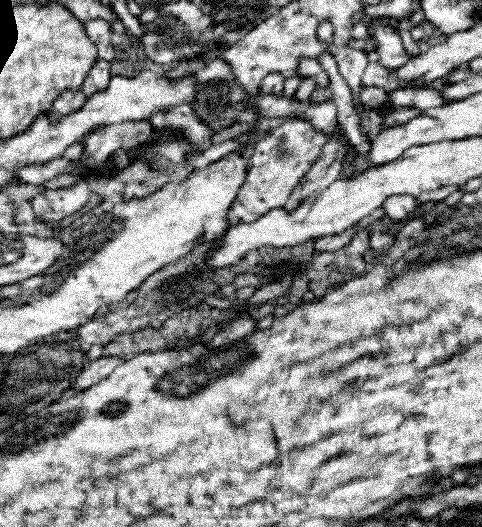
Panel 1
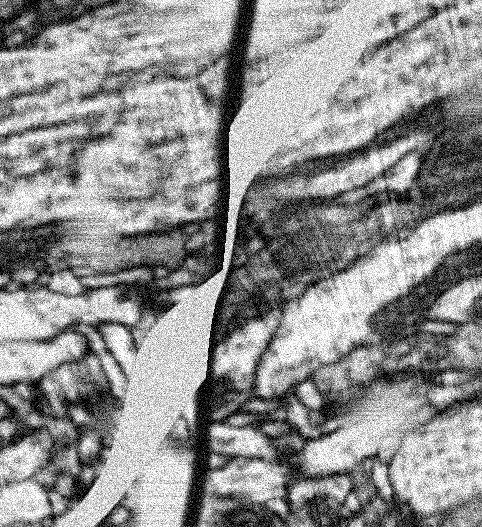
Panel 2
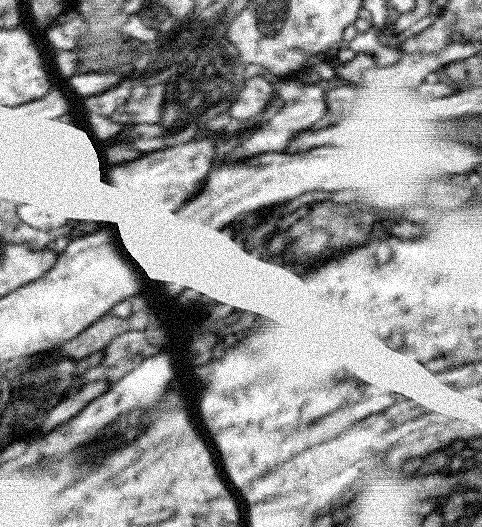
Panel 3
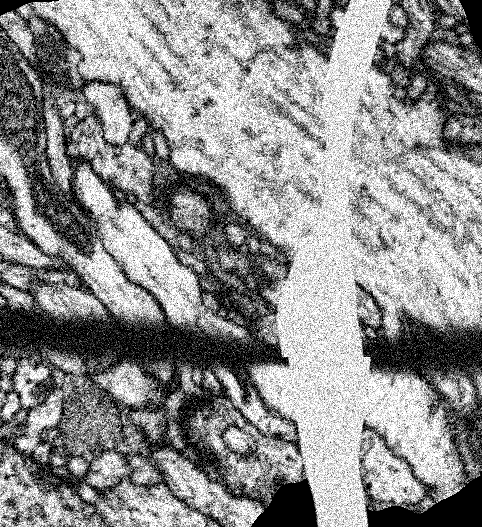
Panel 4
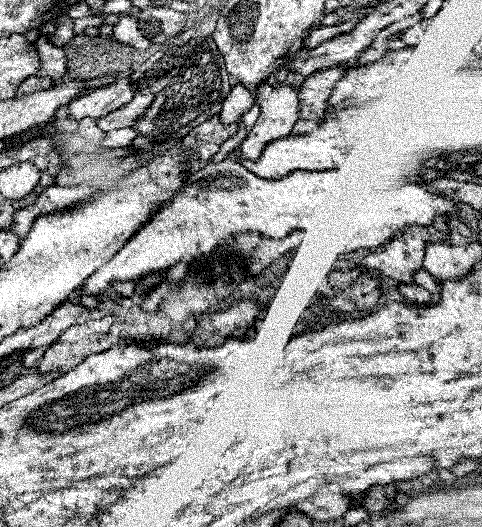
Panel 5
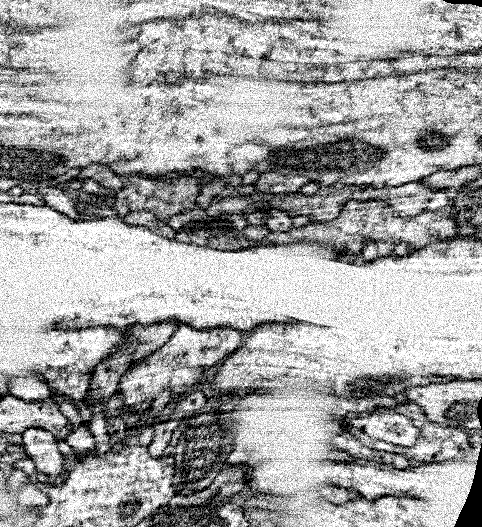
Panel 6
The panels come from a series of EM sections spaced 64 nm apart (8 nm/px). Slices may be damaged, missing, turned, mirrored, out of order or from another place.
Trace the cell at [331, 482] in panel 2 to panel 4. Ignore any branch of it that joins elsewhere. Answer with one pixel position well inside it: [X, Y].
[47, 414]

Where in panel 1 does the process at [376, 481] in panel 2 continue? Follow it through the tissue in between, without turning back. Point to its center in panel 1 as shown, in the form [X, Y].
[99, 33]

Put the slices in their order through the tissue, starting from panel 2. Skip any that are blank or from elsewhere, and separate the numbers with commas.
2, 1, 6, 3, 5, 4

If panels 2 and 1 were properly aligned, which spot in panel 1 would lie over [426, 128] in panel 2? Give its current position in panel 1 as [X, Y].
[76, 407]

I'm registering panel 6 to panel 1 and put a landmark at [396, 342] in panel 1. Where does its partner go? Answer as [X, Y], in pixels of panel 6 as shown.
[140, 102]

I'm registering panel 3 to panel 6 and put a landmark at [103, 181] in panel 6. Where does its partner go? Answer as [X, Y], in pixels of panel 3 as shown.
[397, 222]

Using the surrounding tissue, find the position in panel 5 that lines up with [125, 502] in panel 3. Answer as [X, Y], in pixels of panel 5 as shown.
[91, 466]

